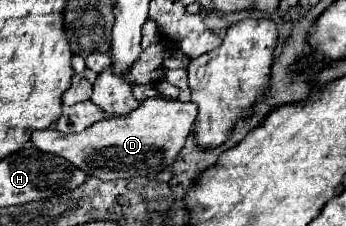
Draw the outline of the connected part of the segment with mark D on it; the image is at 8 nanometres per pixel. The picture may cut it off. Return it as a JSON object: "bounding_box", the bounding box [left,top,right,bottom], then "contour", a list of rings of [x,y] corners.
{"bounding_box":[30,97,194,181],"contour":[[[150,97],[124,117],[102,119],[96,125],[90,125],[88,129],[72,135],[64,135],[56,129],[34,131],[30,141],[36,149],[64,157],[78,169],[84,169],[86,175],[94,175],[102,181],[116,181],[122,177],[154,177],[172,165],[176,153],[184,147],[184,141],[192,131],[194,119],[194,103]]]}

